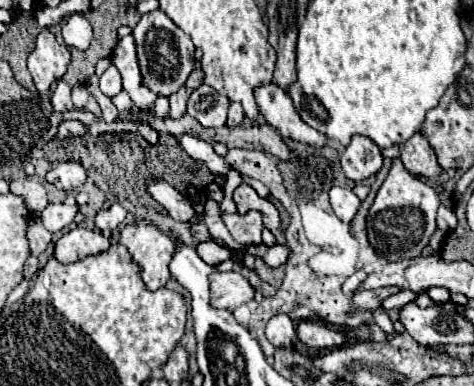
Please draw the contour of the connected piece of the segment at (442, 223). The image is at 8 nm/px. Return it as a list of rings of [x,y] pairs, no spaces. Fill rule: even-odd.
[[[440,207],[438,209],[438,217],[436,217],[436,221],[438,221],[438,229],[444,229],[444,231],[452,231],[456,225],[458,225],[458,217],[456,217],[456,213],[452,211],[452,209],[448,209],[448,207]]]

